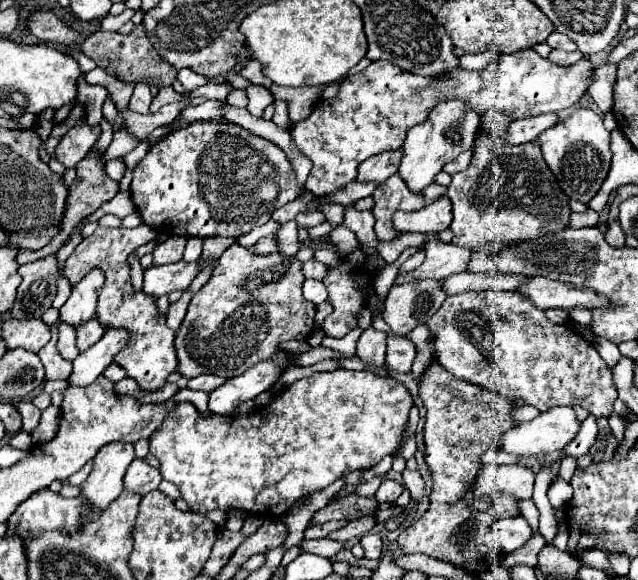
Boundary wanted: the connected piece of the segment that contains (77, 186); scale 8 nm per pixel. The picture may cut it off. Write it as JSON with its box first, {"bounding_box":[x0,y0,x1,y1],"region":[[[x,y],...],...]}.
{"bounding_box":[16,151,120,265],"region":[[[90,151],[88,157],[82,159],[82,161],[76,165],[76,173],[78,173],[76,181],[68,187],[68,189],[70,189],[70,197],[66,199],[66,217],[62,217],[62,233],[58,233],[58,237],[54,237],[54,241],[50,241],[50,245],[46,245],[46,249],[38,249],[38,251],[18,249],[18,257],[16,257],[18,265],[30,263],[30,261],[36,261],[36,259],[42,259],[42,257],[46,257],[46,255],[54,255],[54,253],[62,247],[62,243],[68,239],[68,235],[72,233],[72,229],[74,229],[76,225],[80,225],[84,219],[88,219],[102,203],[106,203],[106,201],[110,201],[110,199],[116,197],[120,183],[118,183],[118,181],[112,181],[112,179],[106,175],[104,165],[102,165],[102,159],[100,159],[100,155],[96,155],[94,151]]]}

